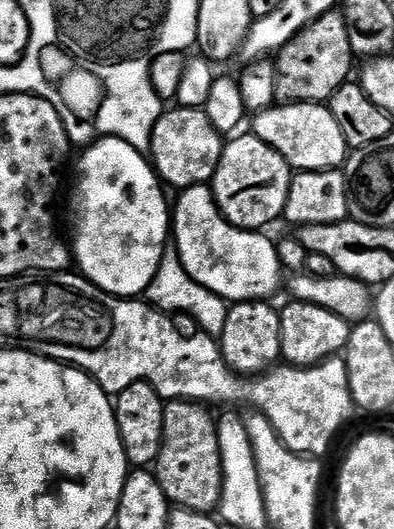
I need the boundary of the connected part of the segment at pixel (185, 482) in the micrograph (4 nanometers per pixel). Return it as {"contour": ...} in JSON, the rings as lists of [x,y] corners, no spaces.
{"contour":[[[170,400],[165,406],[165,436],[155,461],[155,475],[170,505],[212,513],[224,484],[219,434],[214,413],[192,400]]]}

